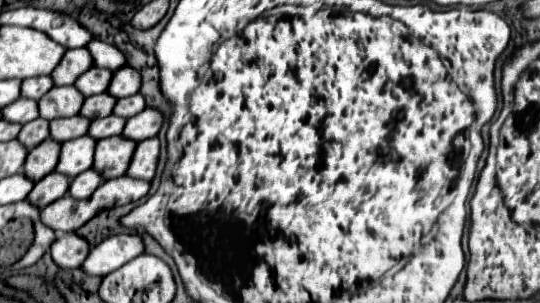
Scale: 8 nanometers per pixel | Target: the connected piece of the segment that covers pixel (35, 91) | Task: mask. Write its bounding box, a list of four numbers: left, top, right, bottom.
[22,76,54,100]

